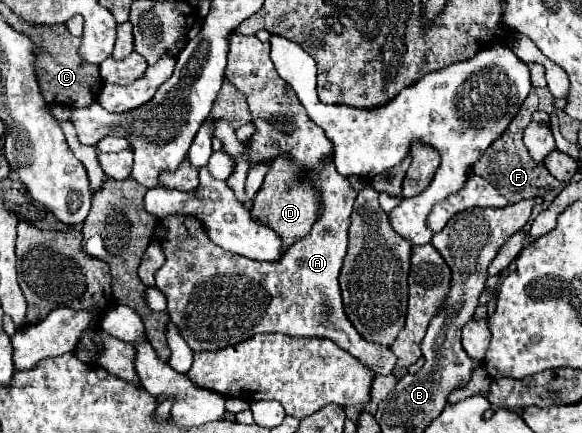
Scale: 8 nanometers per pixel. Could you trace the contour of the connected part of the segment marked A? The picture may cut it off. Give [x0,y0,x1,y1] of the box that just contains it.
[155,34,397,376]

